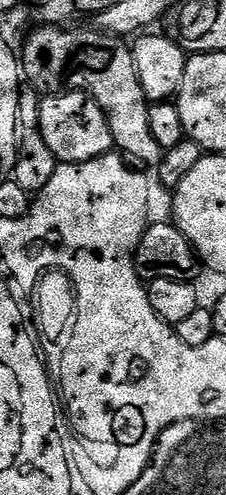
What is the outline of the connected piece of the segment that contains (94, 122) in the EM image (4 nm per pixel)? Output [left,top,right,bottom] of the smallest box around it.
[39,91,115,163]

